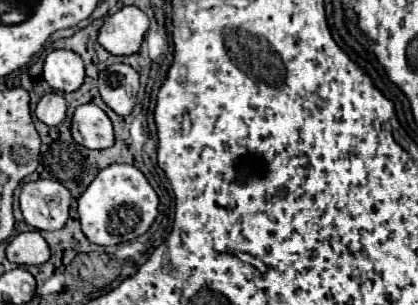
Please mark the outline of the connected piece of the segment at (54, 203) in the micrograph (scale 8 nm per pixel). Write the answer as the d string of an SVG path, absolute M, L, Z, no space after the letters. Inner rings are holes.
M36 180L22 186L24 220L38 230L60 230L68 220L72 196L58 180Z

